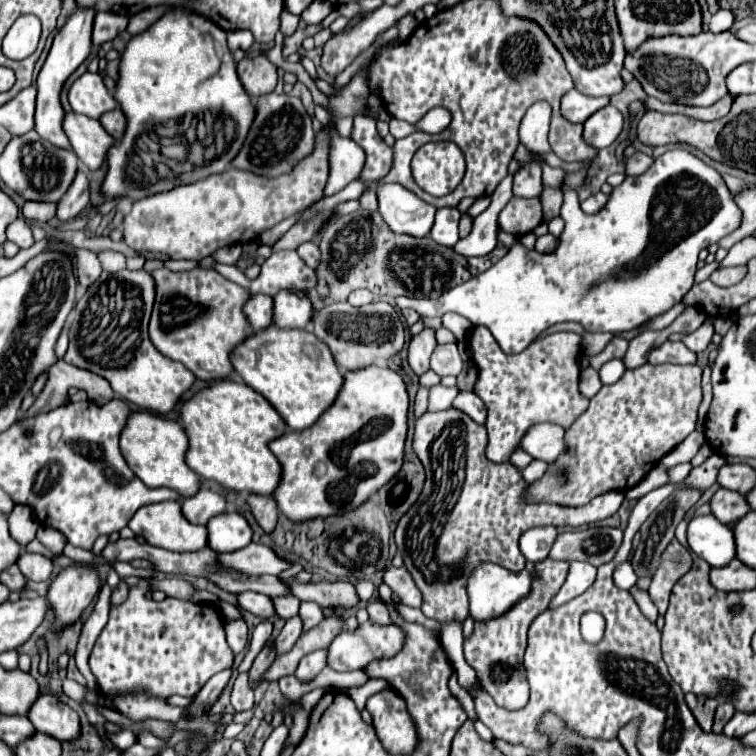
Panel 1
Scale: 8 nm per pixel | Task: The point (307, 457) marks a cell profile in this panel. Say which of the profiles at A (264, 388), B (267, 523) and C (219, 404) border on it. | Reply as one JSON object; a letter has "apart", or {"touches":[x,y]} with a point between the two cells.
{"A":{"touches":[323,412]},"B":{"touches":[276,503]},"C":{"touches":[276,459]}}

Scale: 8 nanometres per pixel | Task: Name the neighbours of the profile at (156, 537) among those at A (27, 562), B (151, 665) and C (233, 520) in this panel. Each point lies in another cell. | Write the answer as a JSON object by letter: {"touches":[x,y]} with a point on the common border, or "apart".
{"A":"apart","B":"apart","C":{"touches":[207,535]}}

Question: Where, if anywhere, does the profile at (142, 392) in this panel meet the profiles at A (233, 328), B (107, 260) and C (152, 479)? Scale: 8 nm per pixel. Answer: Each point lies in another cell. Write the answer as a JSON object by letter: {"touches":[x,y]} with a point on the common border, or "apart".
{"A":{"touches":[152,341]},"B":{"touches":[112,271]},"C":{"touches":[153,412]}}

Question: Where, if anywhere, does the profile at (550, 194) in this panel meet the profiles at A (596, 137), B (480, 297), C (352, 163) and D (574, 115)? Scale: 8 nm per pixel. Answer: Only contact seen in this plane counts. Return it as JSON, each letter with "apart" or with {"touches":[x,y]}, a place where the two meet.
{"A":"apart","B":{"touches":[562,201]},"C":"apart","D":"apart"}

